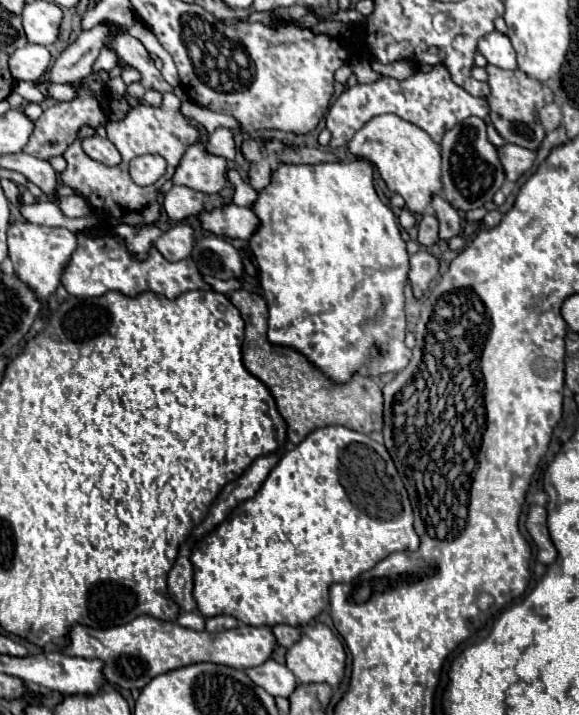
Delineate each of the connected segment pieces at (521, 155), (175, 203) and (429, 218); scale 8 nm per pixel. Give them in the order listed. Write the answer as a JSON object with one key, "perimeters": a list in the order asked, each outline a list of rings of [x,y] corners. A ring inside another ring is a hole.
{"perimeters":[[[[505,145],[499,149],[499,161],[503,165],[505,177],[509,181],[517,181],[525,171],[533,167],[535,153],[529,149],[519,149],[517,145]]],[[[173,185],[173,189],[165,195],[163,203],[163,209],[173,221],[197,217],[203,211],[203,207],[205,207],[205,195],[183,185]]],[[[423,215],[423,219],[417,225],[419,229],[419,243],[425,247],[431,247],[439,241],[439,221],[435,221],[435,215]]]]}

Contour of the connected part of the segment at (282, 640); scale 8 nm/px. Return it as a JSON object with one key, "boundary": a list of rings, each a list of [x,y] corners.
{"boundary":[[[275,625],[273,627],[273,633],[275,633],[275,637],[277,637],[277,643],[281,645],[281,647],[291,647],[293,643],[297,643],[299,641],[299,637],[301,637],[301,629],[299,627],[291,627],[291,625]]]}

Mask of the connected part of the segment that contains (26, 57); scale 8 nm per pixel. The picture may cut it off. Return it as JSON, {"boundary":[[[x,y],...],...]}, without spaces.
{"boundary":[[[27,43],[9,57],[9,69],[17,81],[35,81],[47,71],[49,61],[51,55],[43,45]]]}

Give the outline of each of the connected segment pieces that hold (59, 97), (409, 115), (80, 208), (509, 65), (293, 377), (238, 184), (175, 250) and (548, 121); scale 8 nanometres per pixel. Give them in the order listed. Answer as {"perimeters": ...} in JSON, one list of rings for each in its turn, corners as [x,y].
{"perimeters":[[[[49,85],[49,97],[55,101],[71,101],[77,97],[75,85]]],[[[435,65],[429,73],[421,73],[417,71],[415,75],[397,81],[393,77],[383,77],[375,83],[369,85],[355,85],[345,89],[329,107],[327,113],[327,129],[331,131],[331,149],[337,149],[341,145],[347,145],[353,135],[373,117],[377,115],[385,115],[385,113],[393,113],[417,127],[421,127],[423,131],[429,133],[429,137],[435,143],[441,143],[443,135],[453,129],[457,123],[461,123],[463,119],[475,115],[479,119],[485,119],[489,109],[487,109],[487,101],[481,97],[473,97],[469,95],[465,89],[461,89],[459,85],[455,85],[451,81],[451,75],[447,71],[445,65]]],[[[71,195],[71,197],[65,197],[65,203],[59,201],[61,205],[61,211],[67,215],[67,217],[85,217],[91,213],[87,201],[83,201],[83,197],[79,195]]],[[[493,31],[479,39],[479,51],[485,55],[485,59],[501,69],[517,69],[515,61],[515,49],[507,35]]],[[[235,291],[231,303],[239,309],[245,321],[245,341],[241,347],[243,365],[271,391],[277,409],[287,423],[287,439],[291,445],[299,445],[299,441],[303,441],[311,429],[319,429],[319,425],[347,425],[349,429],[359,429],[359,433],[367,435],[383,429],[383,395],[377,381],[367,375],[355,375],[349,383],[333,383],[295,349],[267,341],[267,307],[261,295]]],[[[229,171],[229,181],[235,185],[235,199],[233,199],[233,203],[239,205],[239,207],[251,207],[255,203],[257,195],[253,195],[251,185],[241,181],[237,175],[239,175],[237,171]]],[[[175,223],[167,233],[163,233],[155,245],[161,251],[161,255],[169,261],[181,261],[191,255],[193,243],[195,243],[195,231],[187,223]]],[[[555,103],[545,105],[545,107],[539,111],[539,117],[541,117],[541,121],[543,121],[543,125],[545,125],[545,129],[547,129],[547,131],[557,129],[557,127],[561,125],[561,121],[563,121],[561,109],[559,109]]]]}

